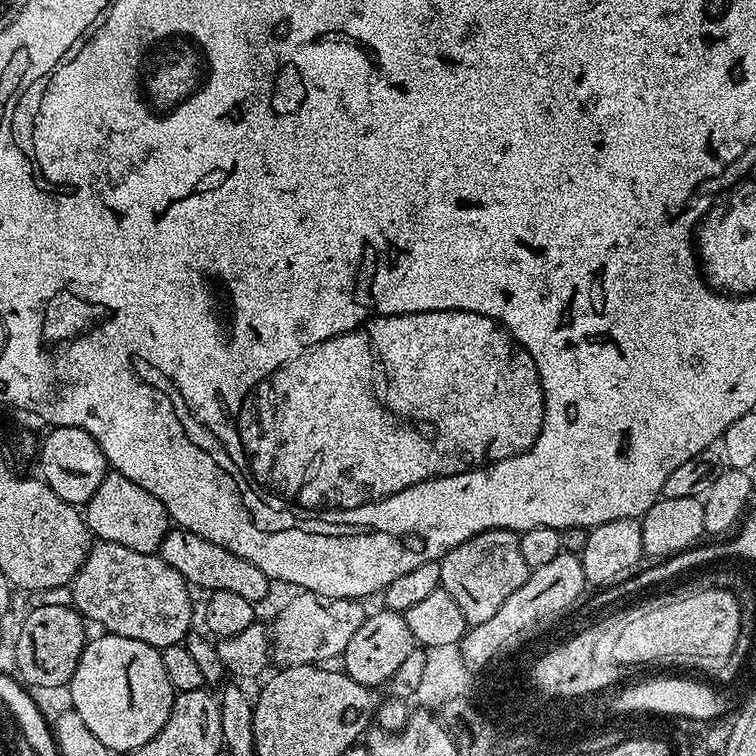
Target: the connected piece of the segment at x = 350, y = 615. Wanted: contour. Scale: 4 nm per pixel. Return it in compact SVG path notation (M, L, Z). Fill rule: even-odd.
M300 590L284 604L284 609L270 624L270 656L277 665L314 664L323 665L343 657L350 638L354 638L358 626L365 618L364 605L356 598L333 598L320 596L317 592Z

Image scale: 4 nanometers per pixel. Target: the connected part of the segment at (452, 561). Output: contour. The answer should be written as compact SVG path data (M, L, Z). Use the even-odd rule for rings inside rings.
M491 528L474 534L466 542L454 546L440 557L440 587L458 602L465 625L487 622L498 611L498 606L526 582L529 569L522 558L520 537L509 528Z

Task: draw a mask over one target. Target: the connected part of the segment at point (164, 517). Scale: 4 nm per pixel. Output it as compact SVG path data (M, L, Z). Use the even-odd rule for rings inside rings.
M109 471L102 478L102 486L98 486L98 490L94 490L89 498L86 519L88 531L97 541L117 543L142 553L159 553L170 530L170 517L166 506L162 506L162 502L158 502L158 498L154 498L150 490L142 490L138 482L130 482L130 478L113 471Z

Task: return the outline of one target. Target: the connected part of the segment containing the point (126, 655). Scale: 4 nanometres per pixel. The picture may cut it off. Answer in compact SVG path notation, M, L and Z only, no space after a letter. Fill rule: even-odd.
M101 634L97 640L89 639L82 650L82 658L70 681L72 701L82 714L82 722L90 726L90 734L102 742L109 753L127 754L138 746L150 742L162 730L172 713L174 689L166 678L166 666L162 666L161 649L152 648L146 642L134 638Z

